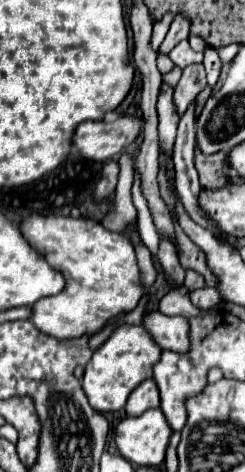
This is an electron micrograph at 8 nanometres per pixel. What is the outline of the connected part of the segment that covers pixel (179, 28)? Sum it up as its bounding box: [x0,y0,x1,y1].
[158,16,190,54]

